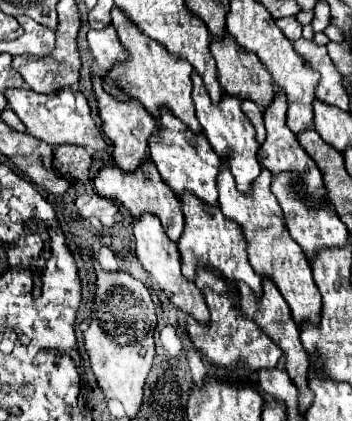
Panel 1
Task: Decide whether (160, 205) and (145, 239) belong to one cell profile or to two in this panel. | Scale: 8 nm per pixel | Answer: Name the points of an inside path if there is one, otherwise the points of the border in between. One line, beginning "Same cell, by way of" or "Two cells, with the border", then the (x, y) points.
Two cells, with the border (134, 218), (139, 218), (146, 212), (155, 214), (166, 229), (168, 236), (174, 242), (177, 242)

